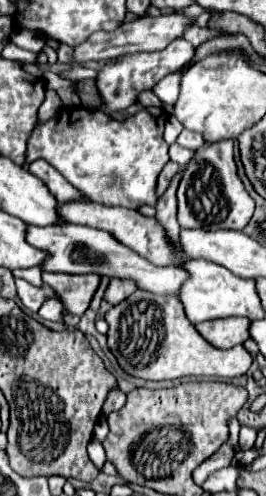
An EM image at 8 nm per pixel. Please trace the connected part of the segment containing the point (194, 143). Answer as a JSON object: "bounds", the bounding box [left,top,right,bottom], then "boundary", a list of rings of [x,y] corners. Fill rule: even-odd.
{"bounds":[178,129,206,151],"boundary":[[[184,129],[184,131],[180,133],[180,137],[178,137],[178,143],[180,143],[182,147],[188,147],[188,149],[192,149],[192,151],[198,151],[200,147],[204,147],[204,145],[206,145],[206,141],[202,139],[202,135],[198,135],[198,133],[192,133],[192,131],[188,131],[188,129]]]}

